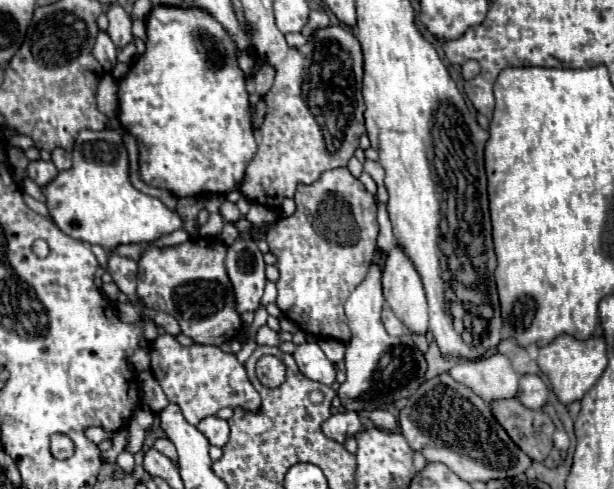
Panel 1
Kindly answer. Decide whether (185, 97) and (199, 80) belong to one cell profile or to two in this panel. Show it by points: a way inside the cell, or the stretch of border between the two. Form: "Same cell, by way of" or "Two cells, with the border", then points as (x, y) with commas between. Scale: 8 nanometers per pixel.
Same cell, by way of (196, 92)

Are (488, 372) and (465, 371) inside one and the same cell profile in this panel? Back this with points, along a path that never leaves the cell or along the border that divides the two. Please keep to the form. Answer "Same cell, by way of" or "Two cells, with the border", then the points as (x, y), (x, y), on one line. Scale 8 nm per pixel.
Same cell, by way of (477, 368)

